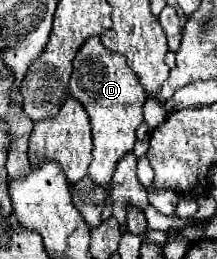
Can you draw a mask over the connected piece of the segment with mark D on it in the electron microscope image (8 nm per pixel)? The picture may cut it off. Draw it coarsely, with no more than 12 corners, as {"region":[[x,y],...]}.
{"region":[[88,39],[70,93],[94,139],[88,167],[108,191],[134,149],[146,91],[126,57]]}

